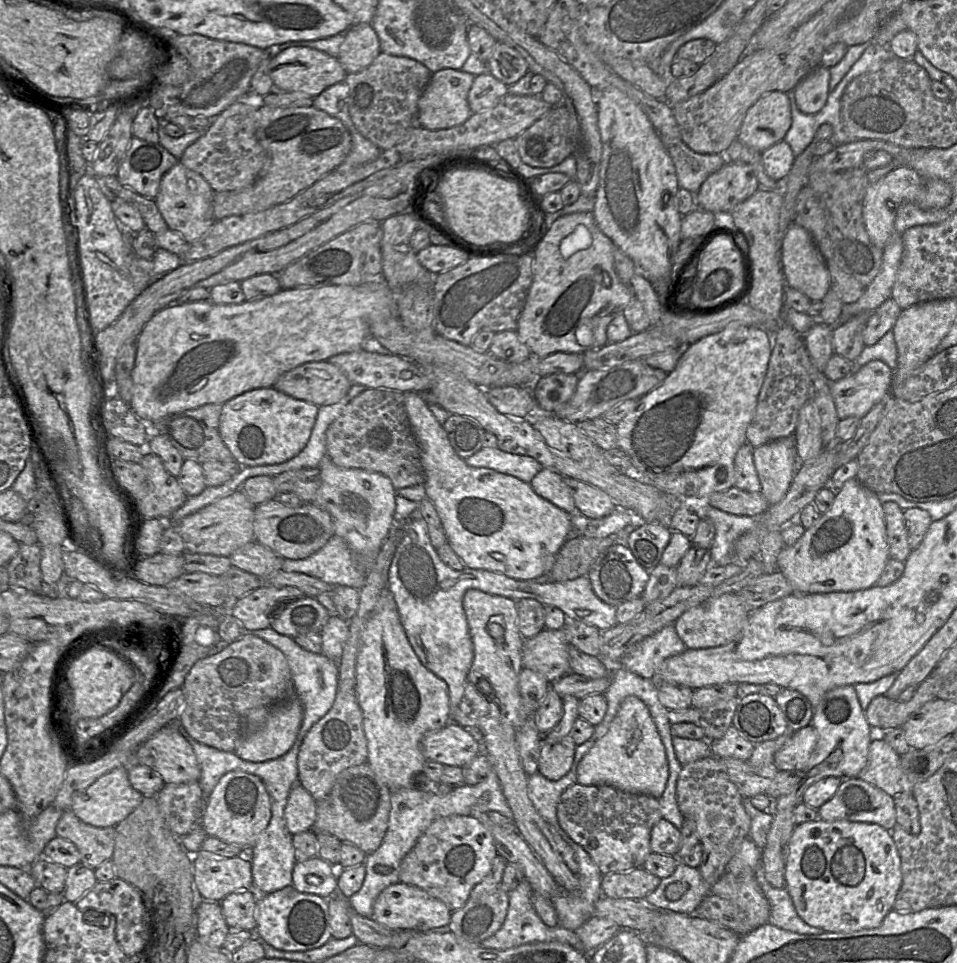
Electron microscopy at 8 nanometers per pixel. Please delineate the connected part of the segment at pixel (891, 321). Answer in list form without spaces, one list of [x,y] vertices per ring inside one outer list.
[[[889,297],[878,308],[868,315],[866,326],[863,330],[865,346],[877,343],[888,331],[892,331],[902,309],[892,297]]]

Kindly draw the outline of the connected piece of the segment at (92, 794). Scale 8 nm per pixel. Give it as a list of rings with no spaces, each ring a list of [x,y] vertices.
[[[128,767],[116,768],[101,776],[72,805],[72,812],[84,823],[98,828],[115,827],[131,814],[143,801],[144,796],[135,790],[128,780]]]

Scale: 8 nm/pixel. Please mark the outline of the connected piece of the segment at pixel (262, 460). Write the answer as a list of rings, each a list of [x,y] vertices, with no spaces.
[[[274,387],[256,388],[223,404],[219,432],[242,467],[279,464],[299,454],[307,445],[318,410],[319,406]]]

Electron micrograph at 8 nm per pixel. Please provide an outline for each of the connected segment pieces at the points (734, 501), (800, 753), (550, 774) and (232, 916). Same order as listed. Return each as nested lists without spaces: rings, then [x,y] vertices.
[[[737,487],[715,492],[707,497],[707,501],[724,512],[751,517],[759,517],[770,506],[761,491],[748,492]]]
[[[812,725],[798,730],[776,752],[774,764],[779,771],[802,771],[815,750],[817,740],[818,734]]]
[[[570,734],[558,742],[543,742],[538,758],[538,772],[549,780],[562,778],[571,768],[576,744]]]
[[[254,889],[237,891],[227,895],[219,902],[230,930],[255,931],[257,925],[255,908],[258,895]]]

